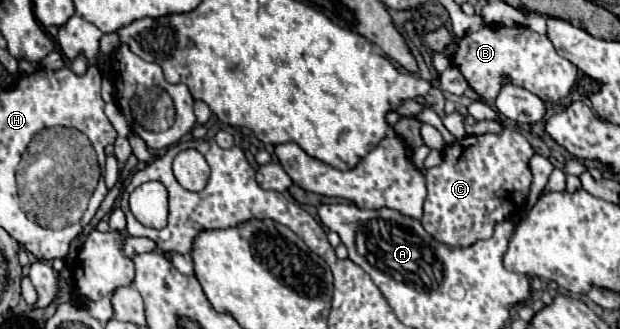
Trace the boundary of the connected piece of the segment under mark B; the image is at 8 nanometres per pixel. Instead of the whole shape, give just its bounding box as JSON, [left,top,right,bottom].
[452,25,578,103]

